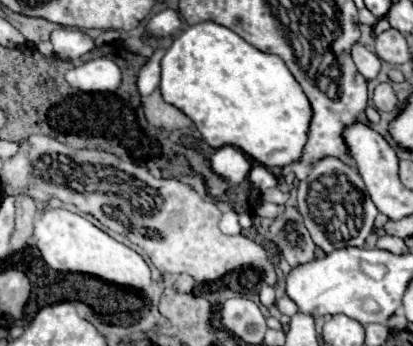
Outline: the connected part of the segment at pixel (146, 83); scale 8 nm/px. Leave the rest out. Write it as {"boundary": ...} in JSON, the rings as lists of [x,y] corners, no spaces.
{"boundary":[[[156,50],[154,56],[148,60],[148,64],[140,70],[138,74],[138,92],[140,96],[148,96],[150,92],[154,92],[158,88],[158,80],[160,80],[160,60],[162,60],[164,52]]]}

